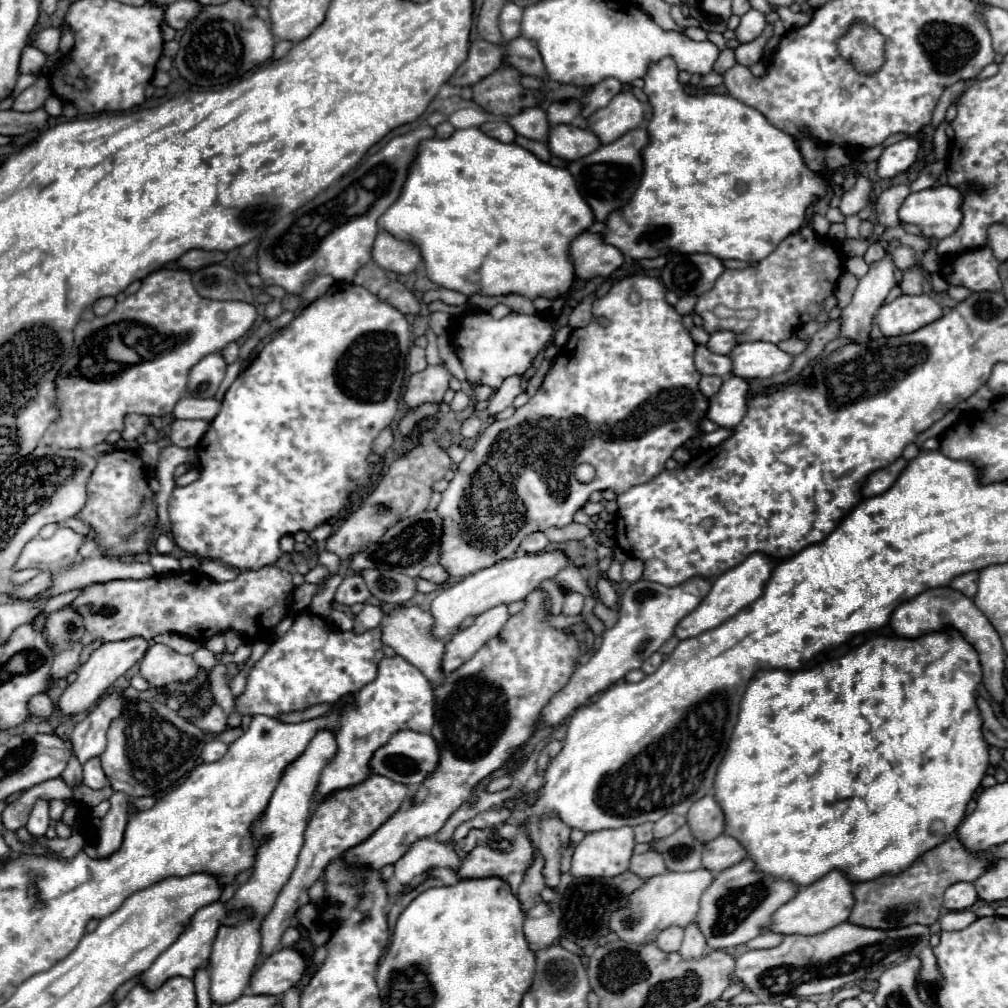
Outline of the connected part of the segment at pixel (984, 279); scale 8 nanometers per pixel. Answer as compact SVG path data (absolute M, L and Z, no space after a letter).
M982 246L947 260L941 273L949 284L964 286L971 292L998 292L1002 288L998 266L1000 262L994 258L990 246Z

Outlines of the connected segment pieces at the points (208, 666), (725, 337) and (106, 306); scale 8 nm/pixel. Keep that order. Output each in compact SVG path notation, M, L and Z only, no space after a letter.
M198 648L194 654L192 654L194 662L198 664L198 668L202 670L212 670L214 664L216 664L216 656L208 650L208 648Z
M714 332L710 334L710 340L706 348L714 354L728 354L736 346L736 336L732 332Z
M100 298L98 302L92 304L92 310L94 310L96 316L104 316L104 314L108 314L114 308L114 304L116 304L114 298Z

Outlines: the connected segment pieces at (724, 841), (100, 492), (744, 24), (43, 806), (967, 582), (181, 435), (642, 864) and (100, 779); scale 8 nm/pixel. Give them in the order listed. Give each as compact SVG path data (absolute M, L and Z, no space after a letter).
M722 834L714 838L714 842L706 844L706 850L702 852L702 868L716 874L738 864L744 858L746 858L746 850L734 838Z
M112 450L98 456L98 466L86 486L86 506L76 514L78 520L86 522L94 530L98 548L106 556L128 556L140 554L150 548L152 530L142 530L146 522L156 522L154 494L148 486L148 472L138 452Z
M752 8L752 10L748 10L748 12L740 18L740 24L738 24L738 28L736 28L734 32L736 32L738 42L744 44L744 42L752 42L754 38L758 38L760 32L764 30L764 26L766 26L764 14Z
M38 800L34 804L34 810L30 814L26 830L32 836L44 836L46 830L48 830L48 824L50 824L50 818L48 818L48 800Z
M968 572L968 574L962 574L958 578L954 578L948 586L952 586L954 590L966 594L968 598L974 598L976 596L976 590L978 590L978 572Z
M174 420L172 430L170 430L170 440L174 446L192 448L200 442L208 426L210 422L206 420Z
M648 850L648 852L644 852L644 854L634 854L634 856L630 858L628 870L630 870L632 874L638 874L640 878L650 878L650 876L654 876L654 874L666 872L666 866L664 866L664 860L662 860L662 856L660 856L658 852Z
M90 758L84 766L82 766L82 770L84 770L84 784L88 786L88 788L94 788L94 790L98 790L98 788L104 788L104 786L108 786L108 778L106 778L106 774L102 772L102 768L100 768L100 760L98 758Z

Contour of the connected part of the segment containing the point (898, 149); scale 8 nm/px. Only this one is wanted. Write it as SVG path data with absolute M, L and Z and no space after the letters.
M904 138L896 144L890 144L882 150L878 158L876 172L882 180L890 180L896 174L910 168L910 164L916 160L918 154L918 140L916 138Z

